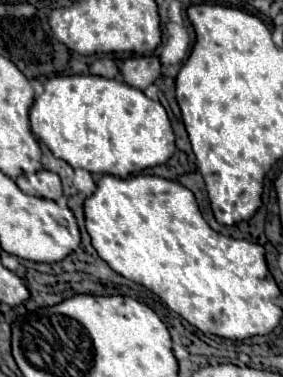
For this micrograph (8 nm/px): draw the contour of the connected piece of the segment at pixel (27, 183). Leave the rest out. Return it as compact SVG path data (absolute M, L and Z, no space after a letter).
M38 171L32 175L22 175L16 181L18 187L25 193L42 197L42 199L52 199L58 201L62 197L62 185L60 185L60 177L56 173L50 171Z

